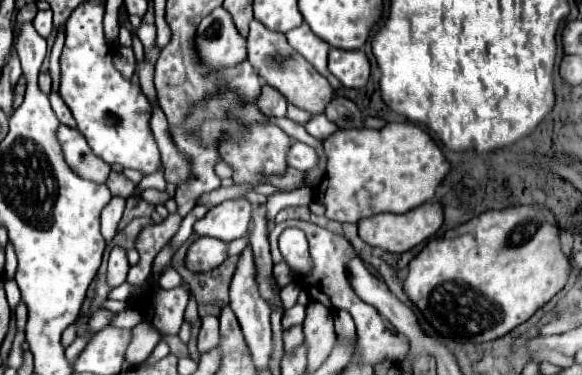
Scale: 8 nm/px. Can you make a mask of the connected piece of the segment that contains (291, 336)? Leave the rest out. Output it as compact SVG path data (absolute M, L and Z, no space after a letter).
M299 324L283 330L283 342L285 342L285 350L293 350L295 346L303 344L303 326Z

